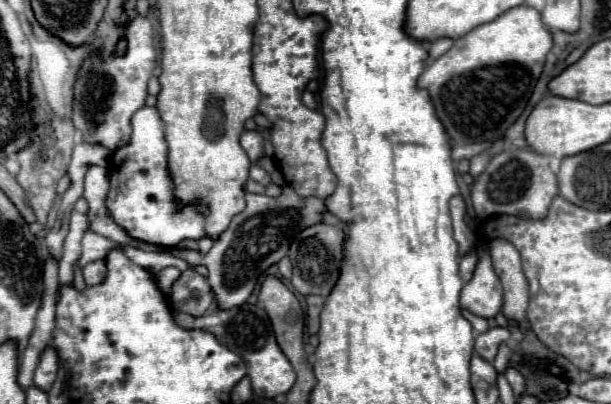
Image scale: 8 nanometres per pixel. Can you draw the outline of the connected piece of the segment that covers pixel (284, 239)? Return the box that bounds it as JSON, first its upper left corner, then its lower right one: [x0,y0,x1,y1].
[168,185,324,309]

